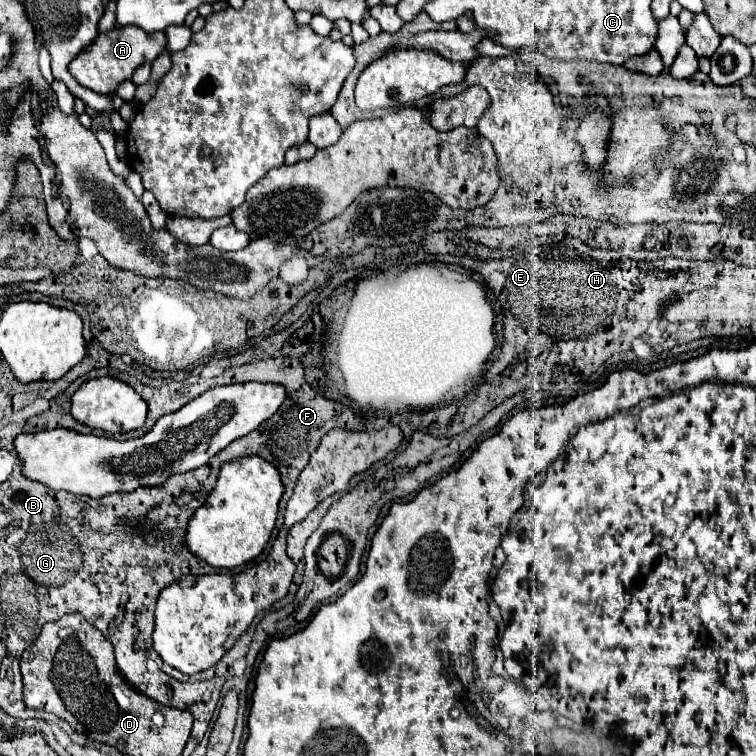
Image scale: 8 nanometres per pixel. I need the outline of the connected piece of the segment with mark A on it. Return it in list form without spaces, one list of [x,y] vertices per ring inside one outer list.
[[[125,25],[125,27],[115,27],[107,33],[99,33],[97,39],[77,55],[69,63],[71,75],[87,89],[93,89],[97,93],[113,93],[117,91],[119,83],[125,79],[131,79],[135,69],[143,65],[145,61],[153,61],[159,53],[165,51],[165,33],[163,31],[141,31],[141,27]]]

